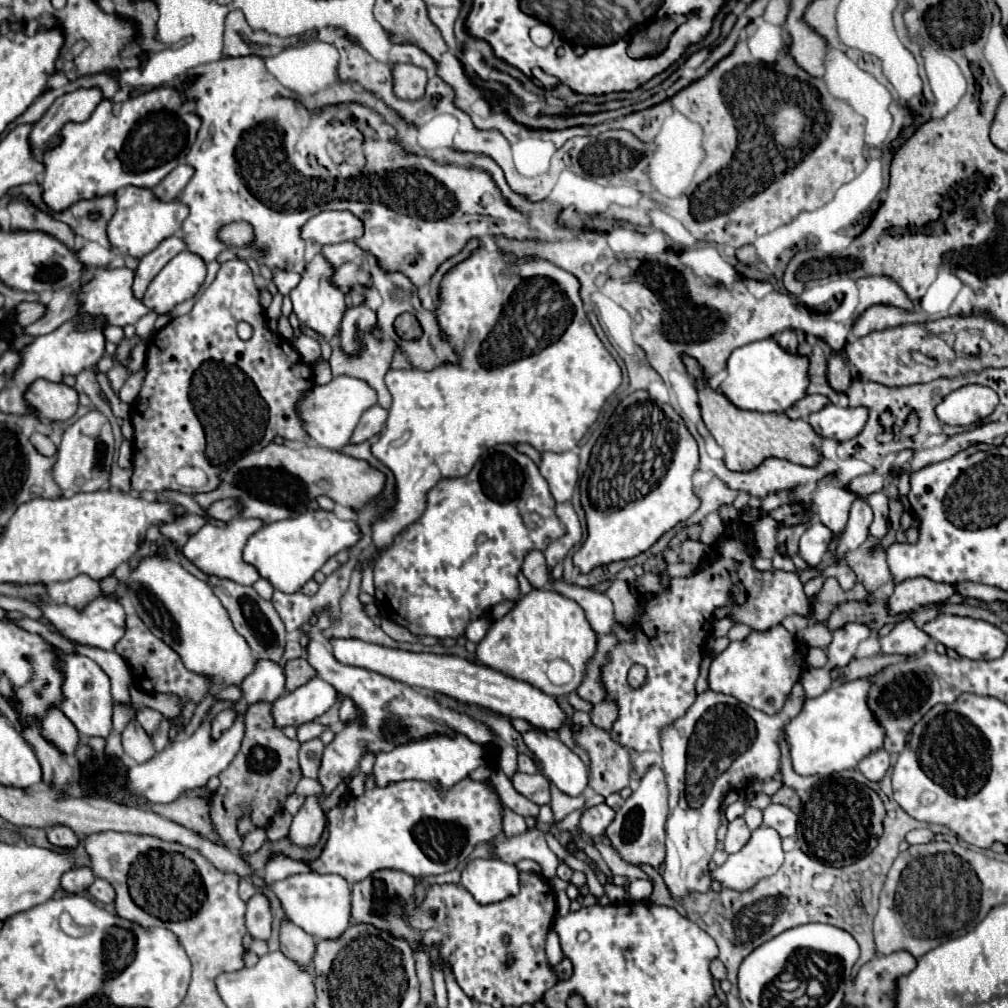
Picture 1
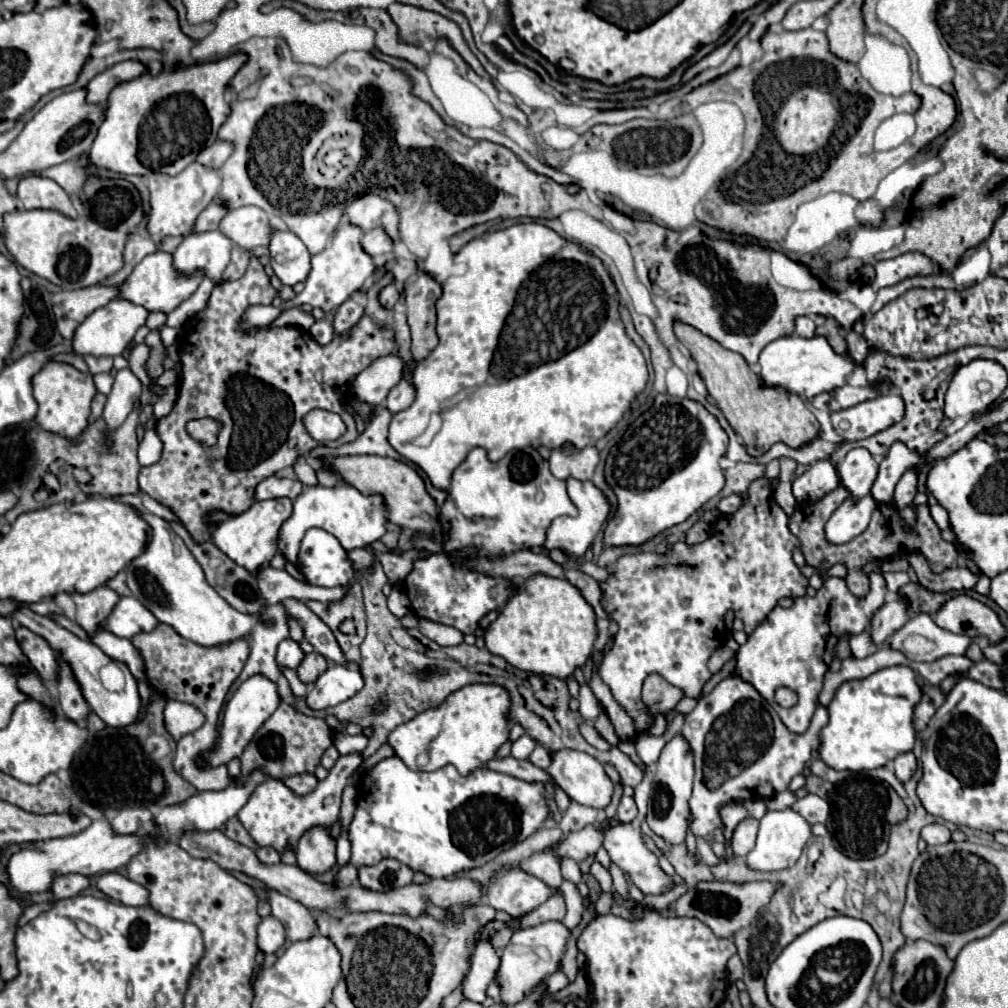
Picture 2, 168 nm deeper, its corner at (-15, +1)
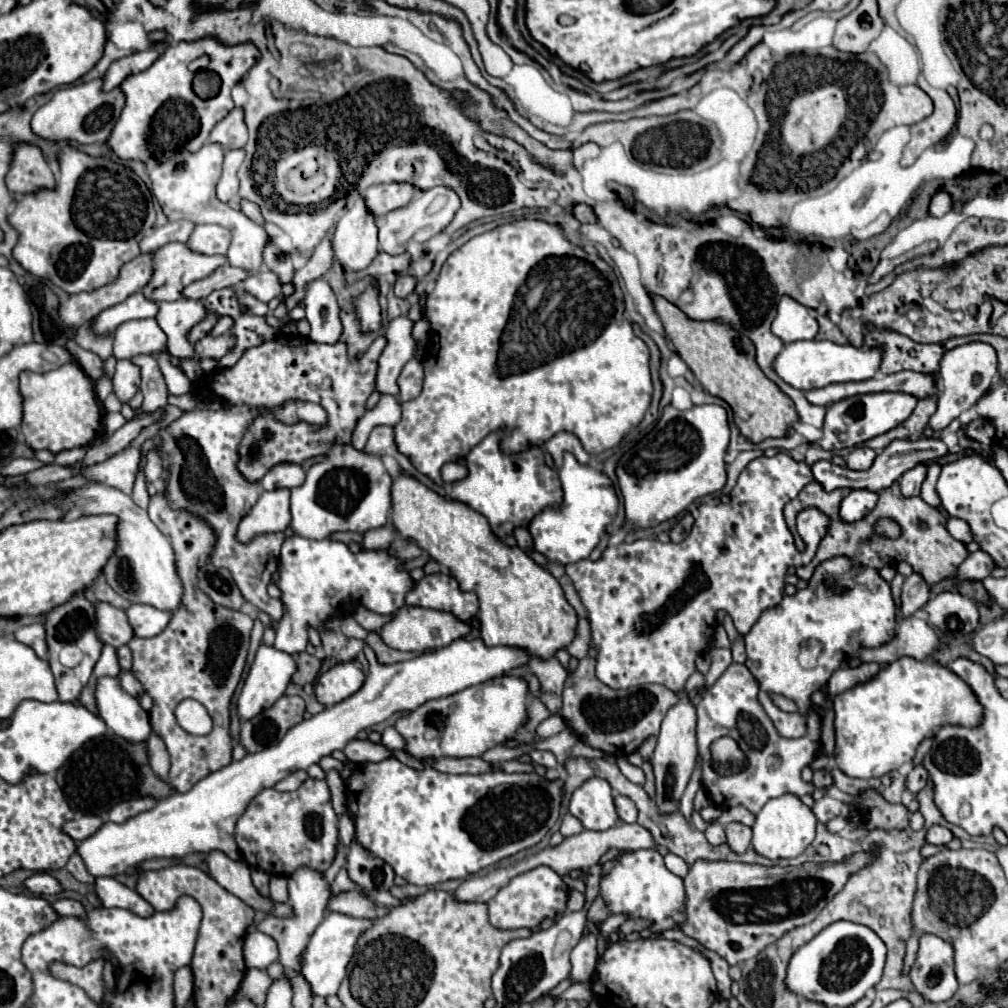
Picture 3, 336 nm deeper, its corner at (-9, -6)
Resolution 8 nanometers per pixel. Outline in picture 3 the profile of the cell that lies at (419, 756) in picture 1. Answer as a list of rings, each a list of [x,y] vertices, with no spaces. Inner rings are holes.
[[[494,677],[454,695],[428,701],[422,707],[402,715],[394,727],[406,743],[404,751],[420,761],[442,757],[482,757],[488,749],[512,737],[526,721],[526,697],[528,683],[524,679]],[[426,733],[432,739],[426,739]]]

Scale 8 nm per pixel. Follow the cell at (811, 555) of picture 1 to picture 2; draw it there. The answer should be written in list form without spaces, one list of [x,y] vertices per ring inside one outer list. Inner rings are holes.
[[[872,494],[860,498],[858,502],[852,498],[844,500],[826,524],[826,538],[834,544],[850,542],[854,536],[866,530],[874,508],[876,500],[872,500]]]

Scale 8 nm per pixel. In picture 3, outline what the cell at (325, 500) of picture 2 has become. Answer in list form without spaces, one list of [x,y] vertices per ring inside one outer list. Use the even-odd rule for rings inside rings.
[[[352,445],[332,447],[326,461],[310,467],[304,485],[292,491],[290,527],[296,535],[306,539],[328,539],[340,531],[364,535],[366,531],[380,529],[388,523],[390,485],[392,477],[380,457],[356,451]]]

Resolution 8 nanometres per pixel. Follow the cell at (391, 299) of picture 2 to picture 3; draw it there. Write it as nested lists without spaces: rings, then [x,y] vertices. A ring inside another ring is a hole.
[[[400,275],[394,283],[394,295],[396,297],[408,297],[412,291],[414,291],[414,285],[416,285],[416,279],[410,277],[410,275]]]

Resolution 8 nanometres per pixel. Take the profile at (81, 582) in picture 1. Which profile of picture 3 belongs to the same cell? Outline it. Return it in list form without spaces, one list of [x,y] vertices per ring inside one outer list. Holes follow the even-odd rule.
[[[86,591],[86,599],[94,603],[96,609],[96,633],[102,643],[108,643],[112,647],[126,645],[134,635],[130,631],[130,625],[126,623],[126,613],[110,603],[98,601],[90,591]]]

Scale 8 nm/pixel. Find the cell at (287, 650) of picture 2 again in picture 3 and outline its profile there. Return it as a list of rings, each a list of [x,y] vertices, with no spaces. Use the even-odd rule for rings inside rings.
[[[292,535],[282,543],[280,563],[278,587],[282,589],[284,617],[278,621],[274,647],[288,655],[298,655],[306,649],[308,625],[318,627],[328,617],[346,617],[358,605],[380,615],[392,615],[404,605],[406,591],[412,587],[408,573],[398,569],[400,561],[390,557],[388,551],[352,553],[348,545],[332,539],[314,541]]]

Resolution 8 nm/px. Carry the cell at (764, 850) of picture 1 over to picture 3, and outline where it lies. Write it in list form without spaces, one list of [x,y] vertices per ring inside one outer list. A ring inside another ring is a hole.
[[[782,795],[770,799],[762,811],[756,815],[756,823],[752,825],[752,847],[758,855],[778,861],[778,859],[794,859],[806,851],[806,847],[814,841],[816,835],[816,819],[810,807],[806,807],[796,795]]]

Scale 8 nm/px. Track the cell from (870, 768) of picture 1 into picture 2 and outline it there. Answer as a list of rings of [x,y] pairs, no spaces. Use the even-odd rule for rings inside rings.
[[[906,752],[906,754],[896,756],[894,762],[892,762],[892,766],[894,766],[894,774],[896,774],[896,778],[902,780],[902,782],[906,782],[906,780],[910,780],[912,774],[916,772],[918,762],[916,762],[916,756],[914,756],[912,752]]]

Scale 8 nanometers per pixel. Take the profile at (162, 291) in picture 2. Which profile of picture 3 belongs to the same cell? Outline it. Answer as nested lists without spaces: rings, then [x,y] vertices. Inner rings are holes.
[[[168,243],[166,247],[158,249],[152,257],[152,275],[148,279],[148,283],[144,285],[142,293],[146,299],[162,303],[162,301],[176,301],[182,297],[184,287],[188,287],[190,283],[208,277],[216,267],[226,263],[226,257],[222,255],[194,255],[194,251],[190,251],[184,243]]]

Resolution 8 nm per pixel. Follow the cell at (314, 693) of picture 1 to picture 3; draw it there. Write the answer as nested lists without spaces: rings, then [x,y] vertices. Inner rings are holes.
[[[356,661],[344,663],[322,673],[316,681],[316,699],[318,703],[332,707],[344,699],[348,699],[350,695],[354,695],[354,691],[358,691],[358,687],[362,687],[366,675],[360,669],[360,665]]]

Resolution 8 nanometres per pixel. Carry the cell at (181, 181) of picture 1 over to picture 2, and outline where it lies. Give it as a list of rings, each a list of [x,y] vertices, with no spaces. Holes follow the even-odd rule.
[[[216,140],[208,148],[204,148],[204,152],[200,152],[200,156],[196,160],[202,162],[202,164],[206,164],[206,166],[220,168],[224,164],[224,160],[228,160],[230,154],[232,154],[232,142],[228,142],[228,140]]]

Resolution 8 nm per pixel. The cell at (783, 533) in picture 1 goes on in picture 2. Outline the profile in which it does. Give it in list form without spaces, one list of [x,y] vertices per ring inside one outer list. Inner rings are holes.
[[[838,486],[836,490],[828,492],[828,496],[820,498],[818,502],[808,502],[796,508],[796,512],[790,516],[790,530],[792,534],[798,536],[798,540],[802,542],[802,554],[806,558],[808,566],[818,568],[820,574],[826,574],[834,564],[844,564],[848,568],[848,588],[854,596],[864,596],[868,592],[868,574],[862,572],[862,568],[872,562],[872,560],[884,560],[884,558],[892,558],[894,554],[898,556],[908,556],[912,552],[920,552],[928,558],[932,572],[944,572],[946,568],[956,568],[958,566],[958,552],[956,546],[952,542],[942,540],[940,536],[940,528],[936,526],[936,522],[930,516],[930,506],[928,504],[920,504],[914,508],[916,512],[916,522],[914,526],[908,526],[908,522],[900,516],[896,518],[896,506],[894,504],[878,504],[874,510],[874,520],[870,520],[870,526],[856,538],[852,538],[848,544],[828,544],[828,540],[824,540],[824,524],[828,522],[828,516],[846,500],[848,490],[844,486]]]

